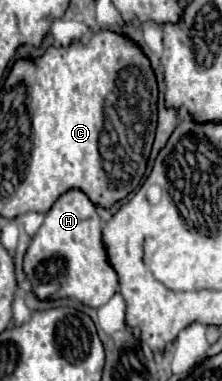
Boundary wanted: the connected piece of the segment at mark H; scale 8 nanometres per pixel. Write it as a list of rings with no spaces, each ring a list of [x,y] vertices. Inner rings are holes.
[[[82,190],[64,192],[46,212],[24,256],[24,270],[38,298],[76,298],[86,306],[100,308],[118,290],[118,276],[102,242],[102,220]]]

